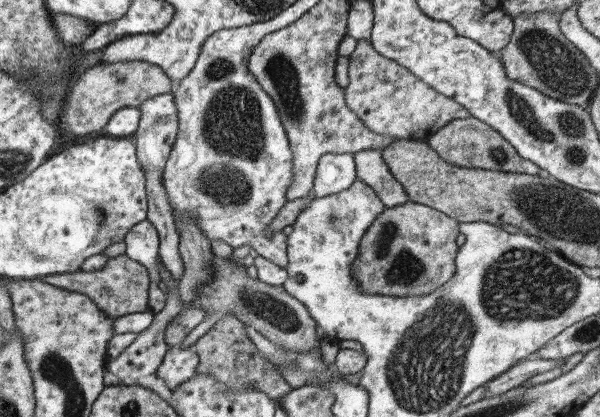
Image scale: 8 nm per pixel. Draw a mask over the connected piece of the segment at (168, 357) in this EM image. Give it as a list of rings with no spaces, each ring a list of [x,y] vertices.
[[[176,345],[170,348],[159,362],[155,374],[164,381],[169,391],[195,373],[199,359],[193,346],[180,348]]]

